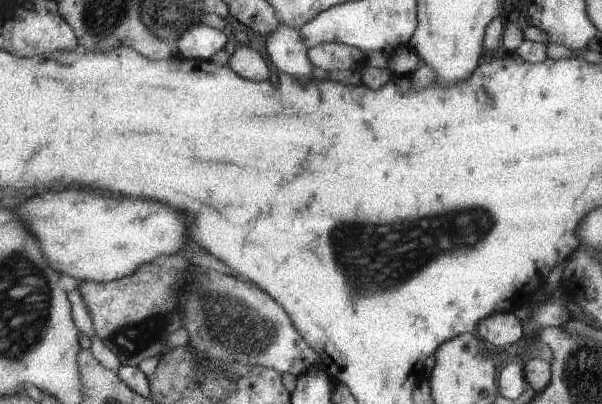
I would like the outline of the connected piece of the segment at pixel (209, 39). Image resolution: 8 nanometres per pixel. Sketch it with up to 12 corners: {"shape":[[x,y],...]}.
{"shape":[[205,23],[190,26],[177,40],[179,54],[207,60],[227,38]]}

